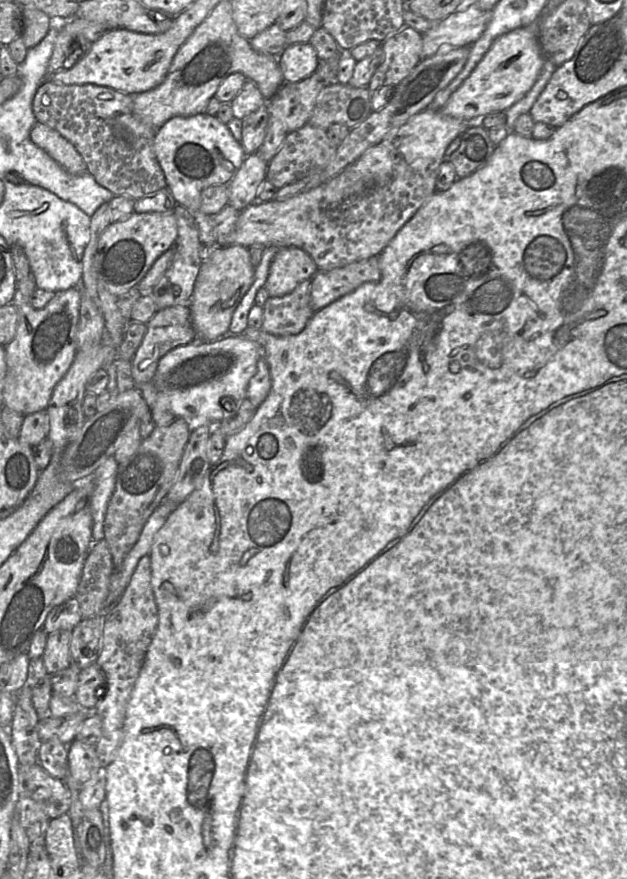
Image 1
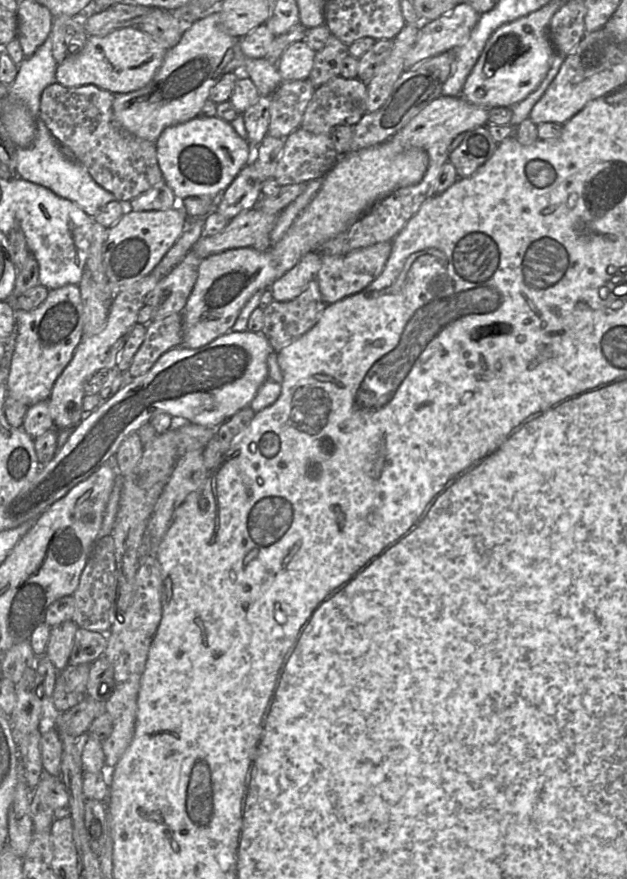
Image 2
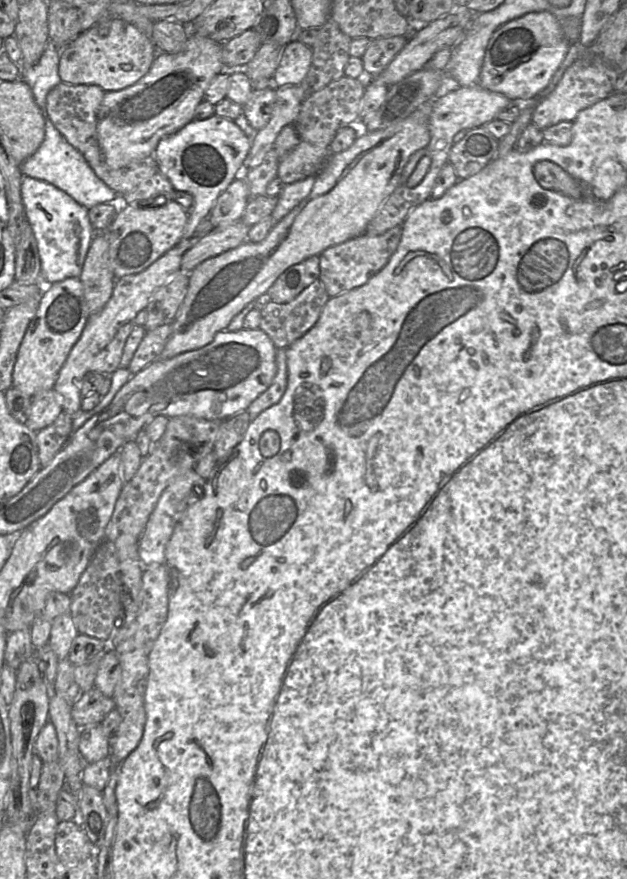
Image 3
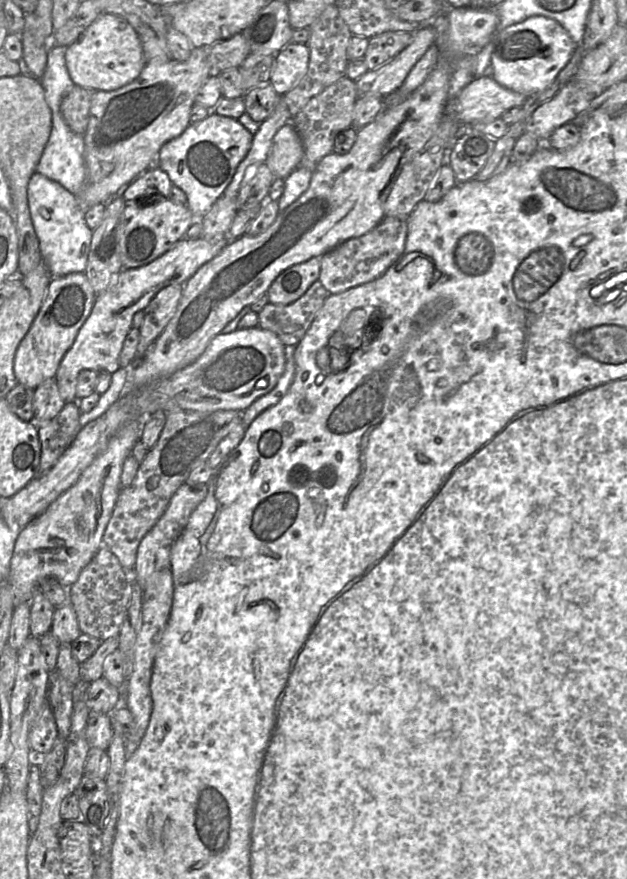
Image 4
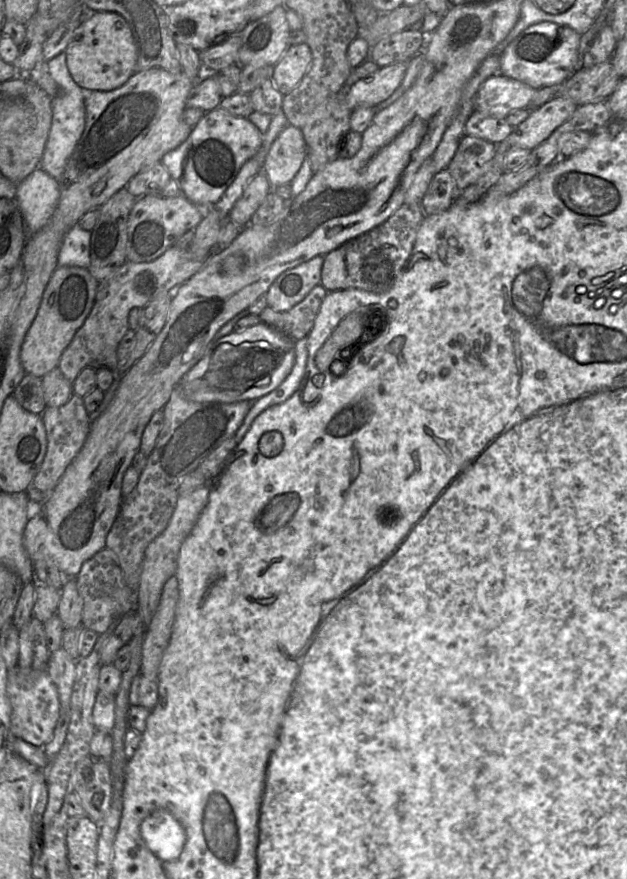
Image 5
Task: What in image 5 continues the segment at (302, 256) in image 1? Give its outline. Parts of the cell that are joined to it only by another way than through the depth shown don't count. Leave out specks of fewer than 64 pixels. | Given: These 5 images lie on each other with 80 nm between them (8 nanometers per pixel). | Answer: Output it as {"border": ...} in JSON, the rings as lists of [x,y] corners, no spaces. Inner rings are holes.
{"border":[[[315,256],[281,273],[266,292],[268,306],[278,312],[288,311],[321,283],[324,256]]]}

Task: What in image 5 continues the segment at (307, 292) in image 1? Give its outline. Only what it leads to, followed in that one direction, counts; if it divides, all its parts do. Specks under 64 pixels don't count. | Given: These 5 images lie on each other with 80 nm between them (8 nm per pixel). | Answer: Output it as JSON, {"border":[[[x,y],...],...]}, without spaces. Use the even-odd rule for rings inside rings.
{"border":[[[320,283],[288,311],[278,312],[267,306],[259,314],[261,322],[282,332],[294,341],[301,340],[307,337],[312,329],[327,293],[328,291]]]}

